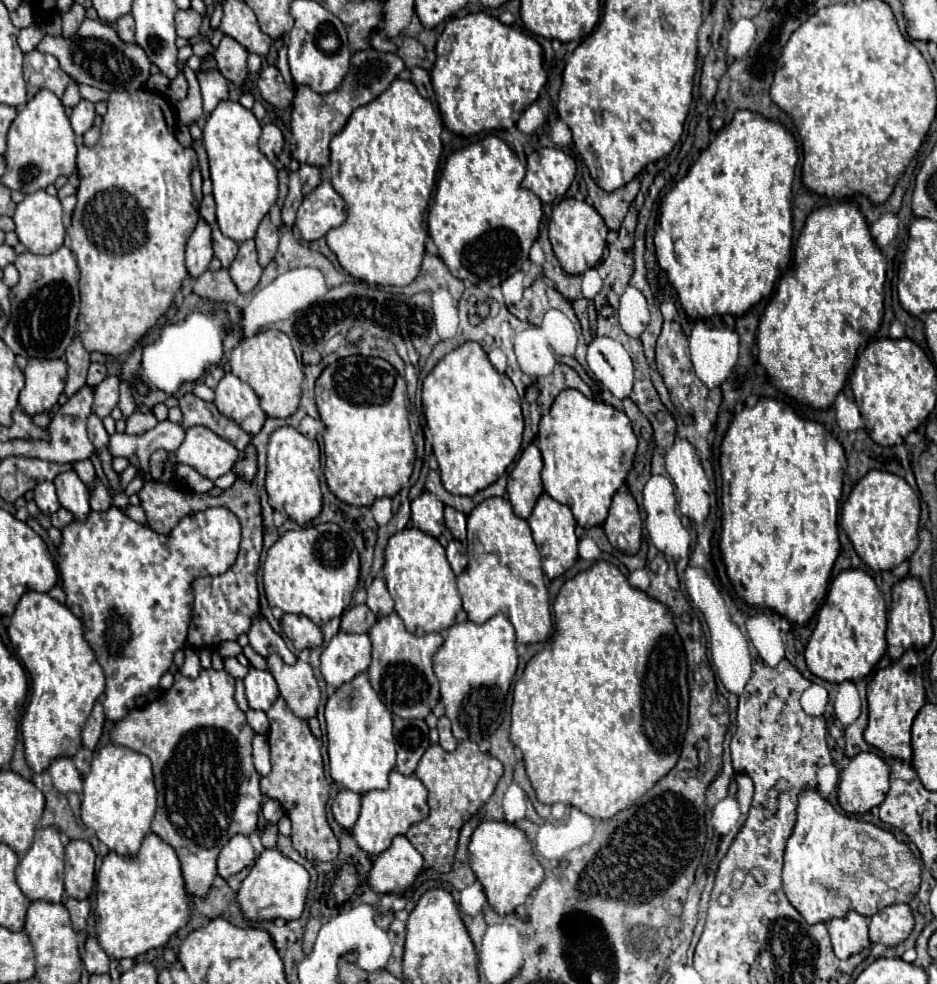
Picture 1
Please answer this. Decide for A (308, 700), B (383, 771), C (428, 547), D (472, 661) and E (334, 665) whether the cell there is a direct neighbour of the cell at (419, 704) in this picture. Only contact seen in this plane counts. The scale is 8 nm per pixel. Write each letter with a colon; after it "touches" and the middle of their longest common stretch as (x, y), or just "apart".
A: apart
B: touches (377, 694)
C: touches (409, 631)
D: touches (433, 669)
E: touches (371, 652)

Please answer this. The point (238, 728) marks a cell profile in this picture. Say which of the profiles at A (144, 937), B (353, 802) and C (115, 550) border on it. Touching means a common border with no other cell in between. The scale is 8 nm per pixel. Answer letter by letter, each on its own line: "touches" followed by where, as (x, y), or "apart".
A: touches (177, 858)
B: apart
C: touches (124, 716)

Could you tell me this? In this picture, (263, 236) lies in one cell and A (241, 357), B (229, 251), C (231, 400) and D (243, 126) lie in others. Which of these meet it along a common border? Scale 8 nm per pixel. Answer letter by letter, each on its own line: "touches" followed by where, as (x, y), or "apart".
A: apart
B: apart
C: apart
D: touches (258, 226)

